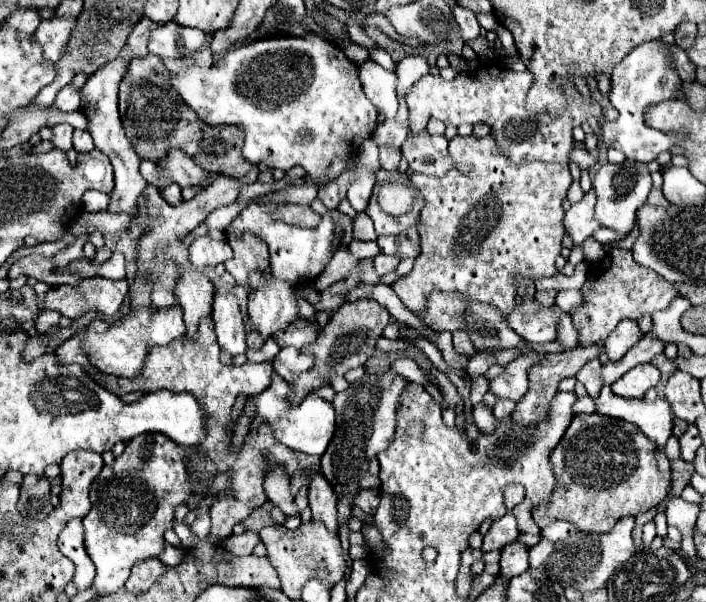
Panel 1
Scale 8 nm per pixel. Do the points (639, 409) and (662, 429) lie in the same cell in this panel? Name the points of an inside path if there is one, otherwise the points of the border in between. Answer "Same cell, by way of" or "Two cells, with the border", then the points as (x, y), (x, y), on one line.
Same cell, by way of (652, 418)

